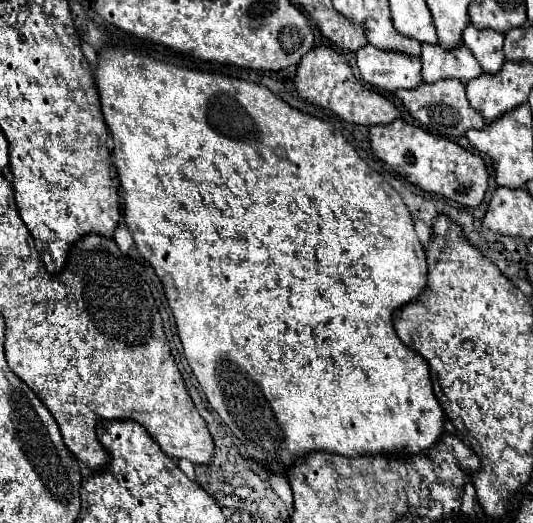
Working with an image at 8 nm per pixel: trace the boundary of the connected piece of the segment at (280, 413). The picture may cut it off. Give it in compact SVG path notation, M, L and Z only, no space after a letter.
M103 47L97 51L95 85L113 137L113 165L125 193L123 223L131 231L139 253L151 263L163 283L183 353L209 405L239 437L247 453L261 467L285 475L289 465L309 451L329 451L347 457L367 453L415 455L429 449L443 433L445 415L433 395L427 363L399 341L391 325L393 311L419 297L423 285L427 285L425 251L401 195L357 155L339 129L287 105L267 87L253 81L177 67L119 47Z

